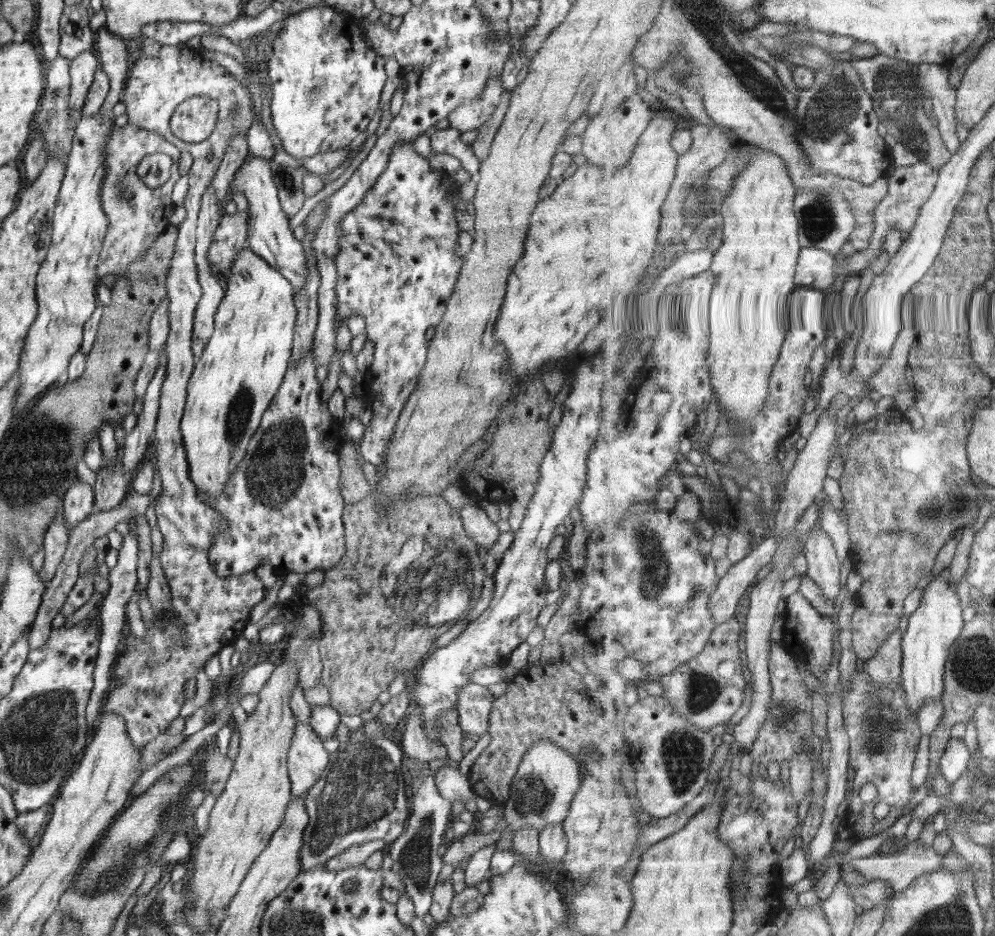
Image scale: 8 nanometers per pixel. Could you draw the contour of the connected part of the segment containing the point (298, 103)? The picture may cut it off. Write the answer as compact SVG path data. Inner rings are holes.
M320 3L284 19L282 29L272 42L268 59L268 76L272 97L270 118L284 150L300 160L318 153L327 153L348 146L360 132L371 128L378 117L386 71L382 55L367 47L360 21L352 15Z

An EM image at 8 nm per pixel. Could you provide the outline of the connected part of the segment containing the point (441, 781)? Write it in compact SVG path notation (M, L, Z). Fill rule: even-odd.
M444 765L435 772L433 778L436 789L443 798L450 801L459 800L464 805L466 799L476 799L468 776L460 774L458 769Z

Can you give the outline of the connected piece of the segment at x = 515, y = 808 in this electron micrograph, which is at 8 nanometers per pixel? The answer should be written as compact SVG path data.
M536 739L528 752L522 755L522 761L518 765L518 771L514 774L510 784L509 796L504 803L504 818L507 824L507 830L515 832L520 826L531 826L541 832L548 824L562 824L568 815L573 797L579 790L583 772L580 770L578 760L566 749L558 747L550 739Z

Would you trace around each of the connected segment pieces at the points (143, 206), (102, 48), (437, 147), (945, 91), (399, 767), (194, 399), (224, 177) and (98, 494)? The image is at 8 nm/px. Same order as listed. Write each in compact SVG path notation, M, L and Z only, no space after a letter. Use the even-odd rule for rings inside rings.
M112 123L108 143L104 147L104 181L102 181L102 210L108 217L108 230L97 262L96 272L101 278L115 273L120 277L128 265L134 262L169 226L168 218L174 212L172 189L178 182L178 162L181 150L174 142L151 130ZM156 153L168 154L172 159L172 170L168 180L156 188L150 188L136 174L136 166L144 156Z
M105 29L98 30L96 41L103 64L102 70L106 72L109 79L108 94L99 112L102 115L111 115L113 107L121 100L121 90L128 76L130 43Z
M452 127L430 132L431 150L440 154L451 154L462 162L462 166L476 177L480 161L474 156L472 148L460 139L461 132Z
M924 63L919 65L920 80L932 95L934 114L939 118L944 140L954 153L964 145L965 134L958 129L959 90L950 84L951 65Z
M361 730L353 731L351 739L345 743L340 743L338 750L330 753L329 758L329 763L326 765L322 777L310 788L310 791L305 796L305 806L307 814L310 816L310 821L308 827L304 830L301 858L299 859L302 870L304 871L308 869L324 868L326 862L352 846L380 840L388 844L394 843L401 836L400 834L404 832L407 819L411 816L410 799L408 798L411 786L408 776L406 775L406 770L404 769L405 755L399 742L394 744L390 739L386 740L384 737L375 738Z
M246 246L238 252L238 256L234 258L232 266L225 273L225 280L223 281L225 294L222 298L222 303L218 306L216 315L214 316L214 333L207 343L204 353L202 353L201 360L194 363L194 370L188 382L186 404L183 410L183 417L180 423L180 432L183 439L183 448L185 456L188 462L190 470L190 480L194 482L197 490L198 497L201 500L204 498L218 498L218 494L222 494L222 490L226 488L226 482L230 480L230 474L234 474L234 470L238 470L238 466L242 464L245 458L247 447L252 441L254 432L258 429L258 426L262 420L262 416L268 406L272 404L274 395L282 385L284 376L288 370L290 364L290 356L292 356L294 347L294 336L295 336L295 320L297 319L297 309L293 302L293 295L295 294L292 288L292 283L282 276L274 267L270 266L261 256L254 254L252 250Z
M247 133L230 137L224 158L211 180L214 191L216 191L216 203L220 206L225 206L225 203L230 198L230 181L234 179L236 171L240 169L240 165L244 163L249 154L246 138Z
M117 450L114 465L100 465L94 484L95 504L100 511L108 511L120 505L126 495L126 475L122 465L122 450Z

